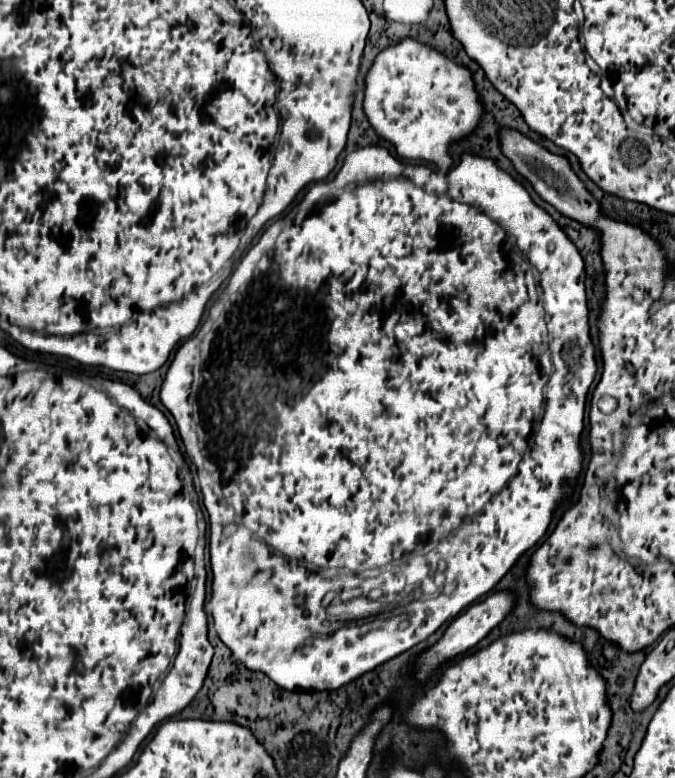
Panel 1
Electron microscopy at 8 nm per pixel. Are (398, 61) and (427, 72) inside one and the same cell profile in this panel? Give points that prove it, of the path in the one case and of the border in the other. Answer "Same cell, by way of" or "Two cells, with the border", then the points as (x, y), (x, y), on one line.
Same cell, by way of (413, 67)

